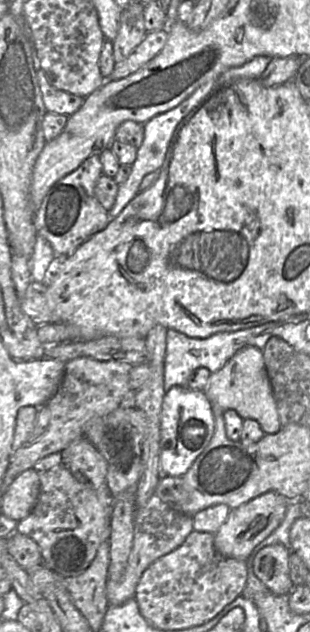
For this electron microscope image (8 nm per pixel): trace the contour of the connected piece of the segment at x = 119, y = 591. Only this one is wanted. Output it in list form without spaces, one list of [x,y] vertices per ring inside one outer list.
[[[153,494],[142,507],[136,507],[132,549],[125,571],[118,581],[107,579],[106,595],[110,605],[121,605],[135,598],[136,586],[150,564],[178,548],[193,531],[193,519]]]

